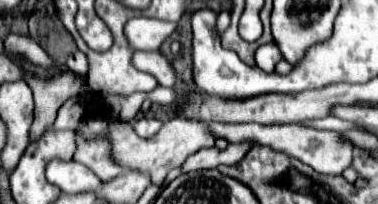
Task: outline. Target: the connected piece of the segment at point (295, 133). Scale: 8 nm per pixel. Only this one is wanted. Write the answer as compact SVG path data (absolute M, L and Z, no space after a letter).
M210 124L210 134L218 140L224 138L226 142L254 142L254 144L264 144L274 150L286 152L290 156L296 156L300 162L312 166L318 174L342 174L350 164L354 156L354 144L350 140L344 140L340 132L330 132L330 130L316 130L312 126L304 124L286 124L286 126L264 126L264 124Z

